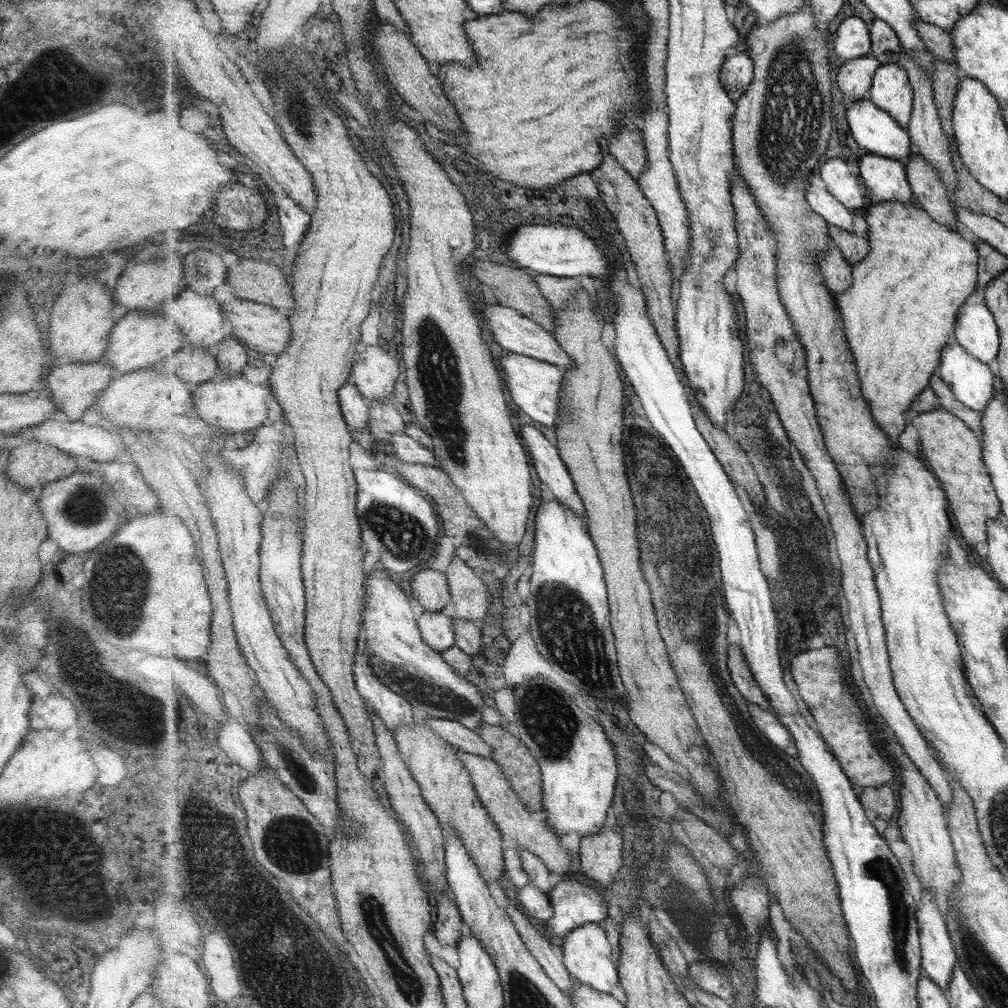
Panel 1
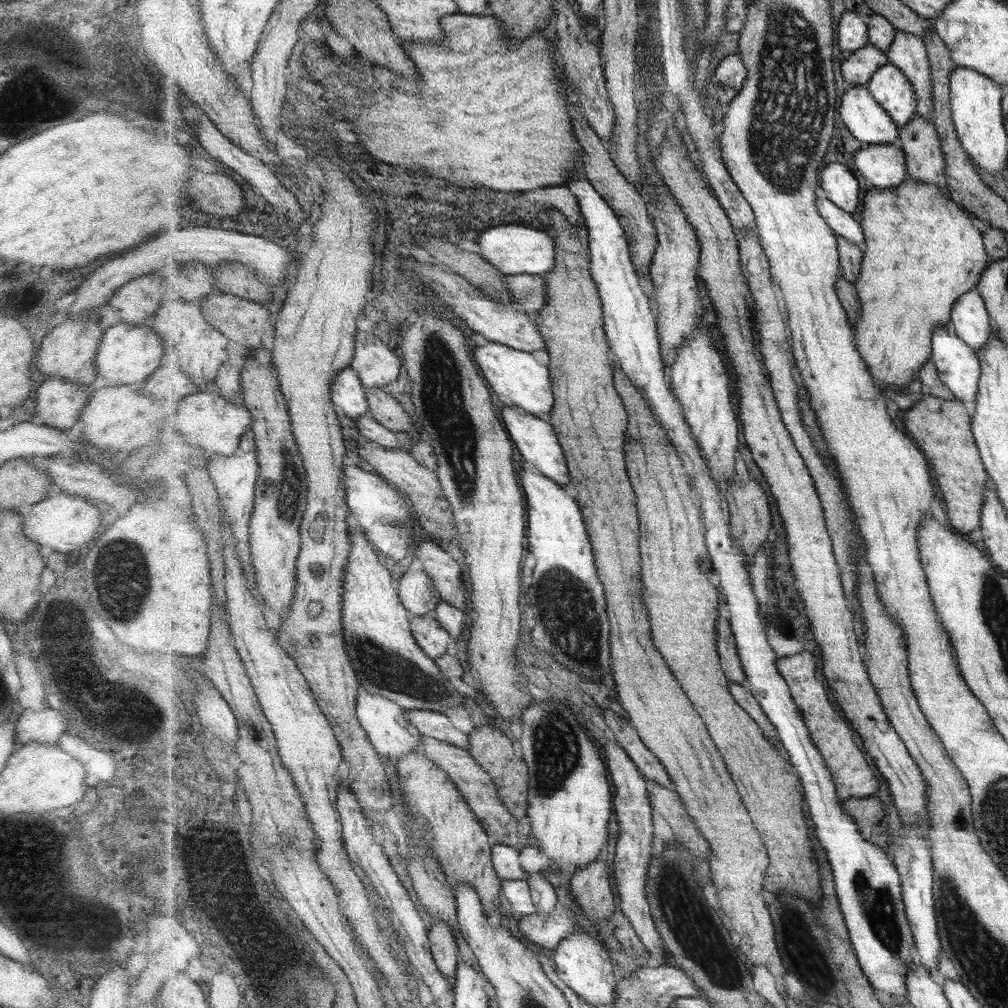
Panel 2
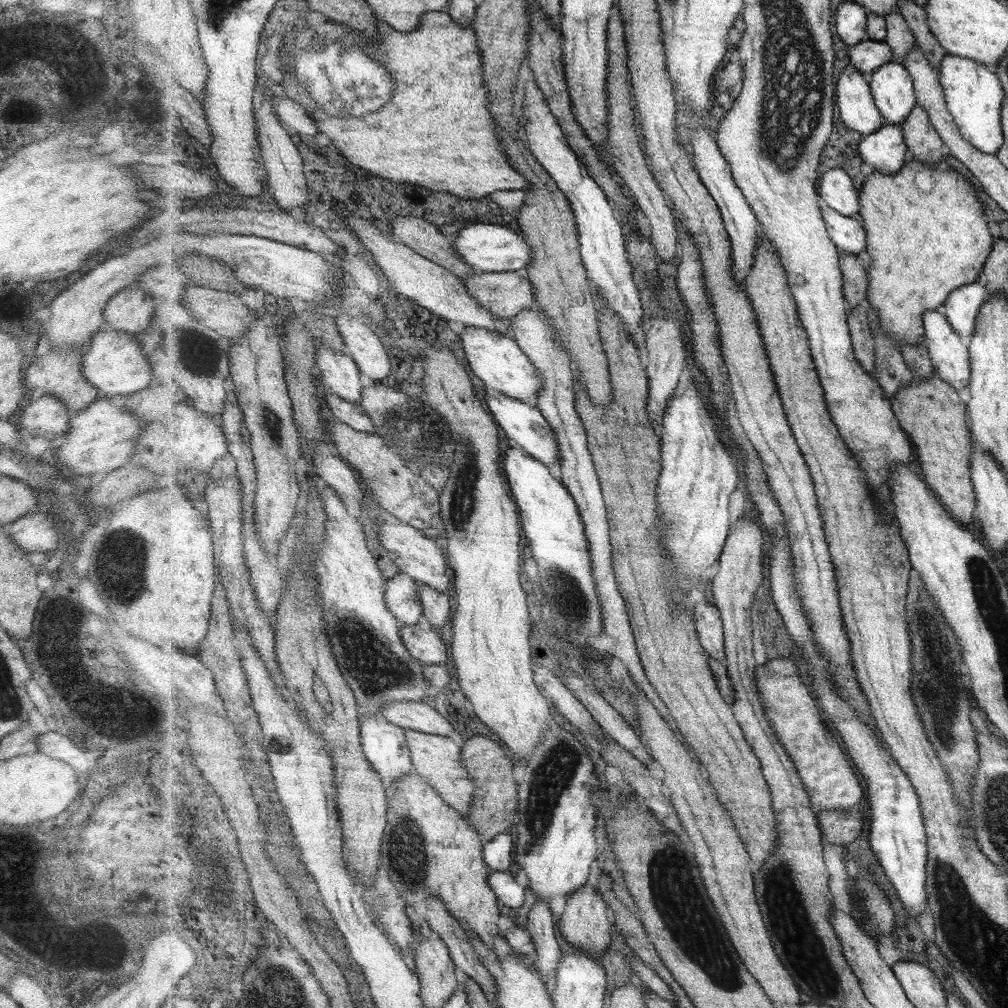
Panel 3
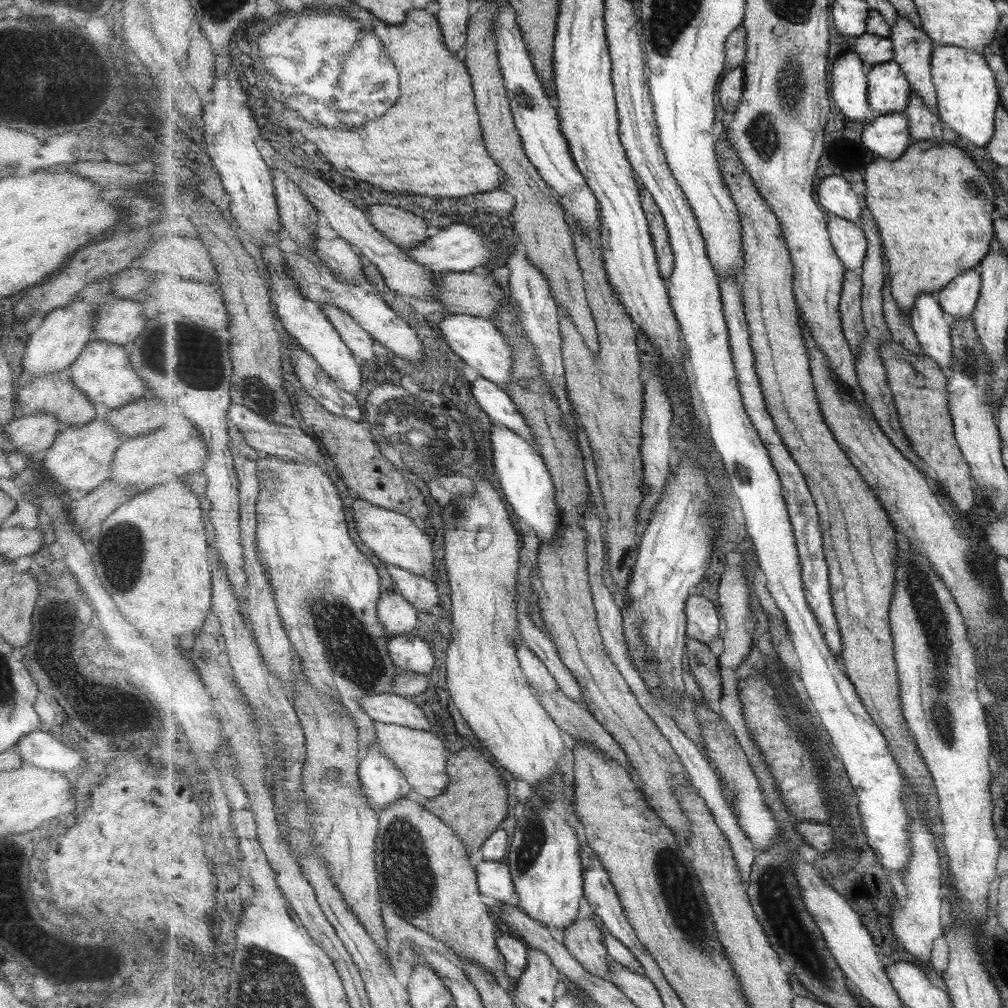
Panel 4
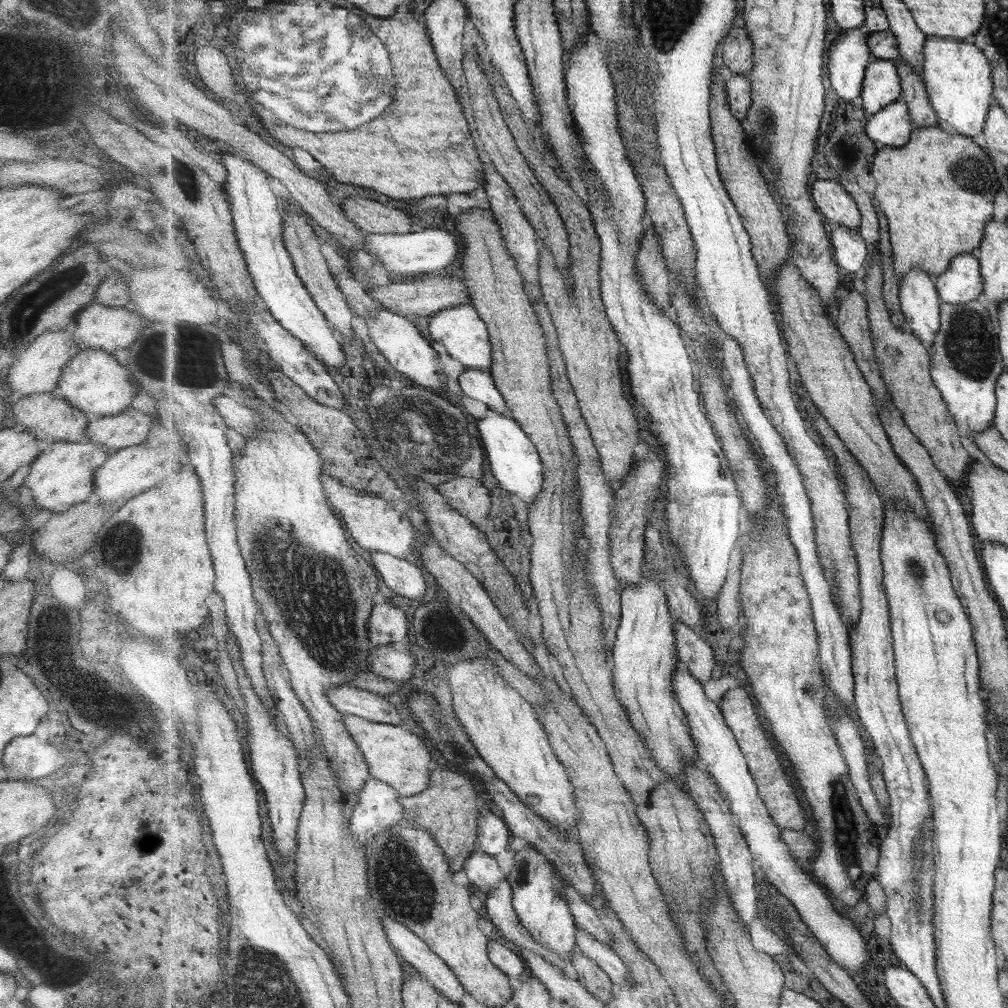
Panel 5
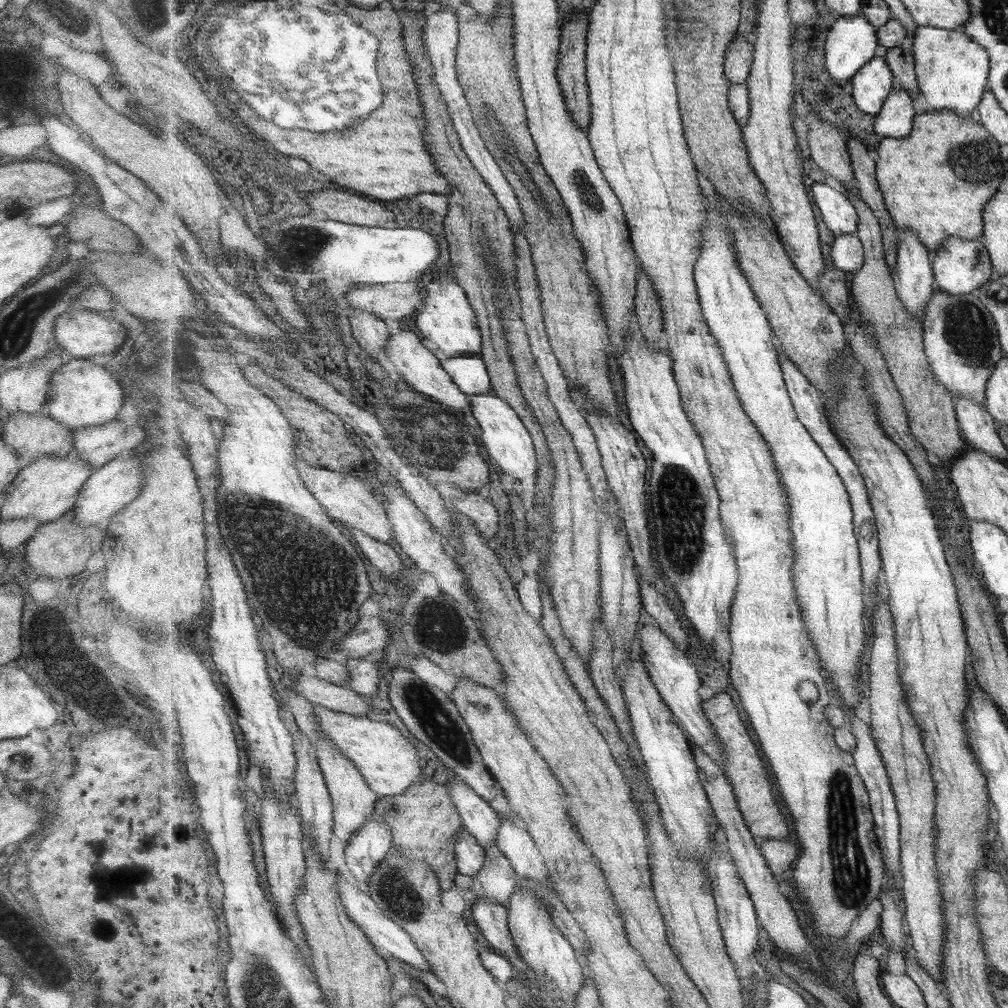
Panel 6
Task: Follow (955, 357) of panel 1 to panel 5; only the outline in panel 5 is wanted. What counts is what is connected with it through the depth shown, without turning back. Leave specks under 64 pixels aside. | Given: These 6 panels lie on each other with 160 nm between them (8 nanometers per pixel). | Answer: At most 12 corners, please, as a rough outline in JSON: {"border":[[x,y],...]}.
{"border":[[928,272],[900,282],[911,331],[929,347],[942,328],[943,300]]}

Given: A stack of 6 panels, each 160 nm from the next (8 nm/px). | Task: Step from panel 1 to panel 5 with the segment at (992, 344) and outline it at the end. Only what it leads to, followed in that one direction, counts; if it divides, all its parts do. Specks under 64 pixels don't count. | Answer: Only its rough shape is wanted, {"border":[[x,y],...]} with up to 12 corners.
{"border":[[977,253],[955,257],[935,282],[943,301],[983,298]]}

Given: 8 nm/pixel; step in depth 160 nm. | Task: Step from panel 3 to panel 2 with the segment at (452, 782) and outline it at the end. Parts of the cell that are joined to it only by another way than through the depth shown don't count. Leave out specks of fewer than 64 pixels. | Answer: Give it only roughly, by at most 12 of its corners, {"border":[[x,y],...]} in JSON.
{"border":[[427,735],[426,756],[443,769],[495,842],[535,846],[519,834],[497,782],[473,754]]}

